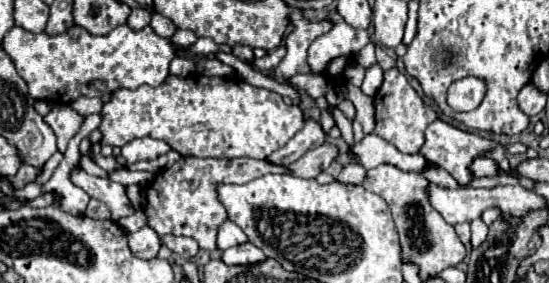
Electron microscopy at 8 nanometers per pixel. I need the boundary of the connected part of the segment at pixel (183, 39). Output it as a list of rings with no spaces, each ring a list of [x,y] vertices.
[[[178,30],[178,32],[172,36],[172,42],[178,44],[178,46],[184,46],[184,48],[192,46],[196,40],[198,40],[198,36],[196,36],[192,30]]]

